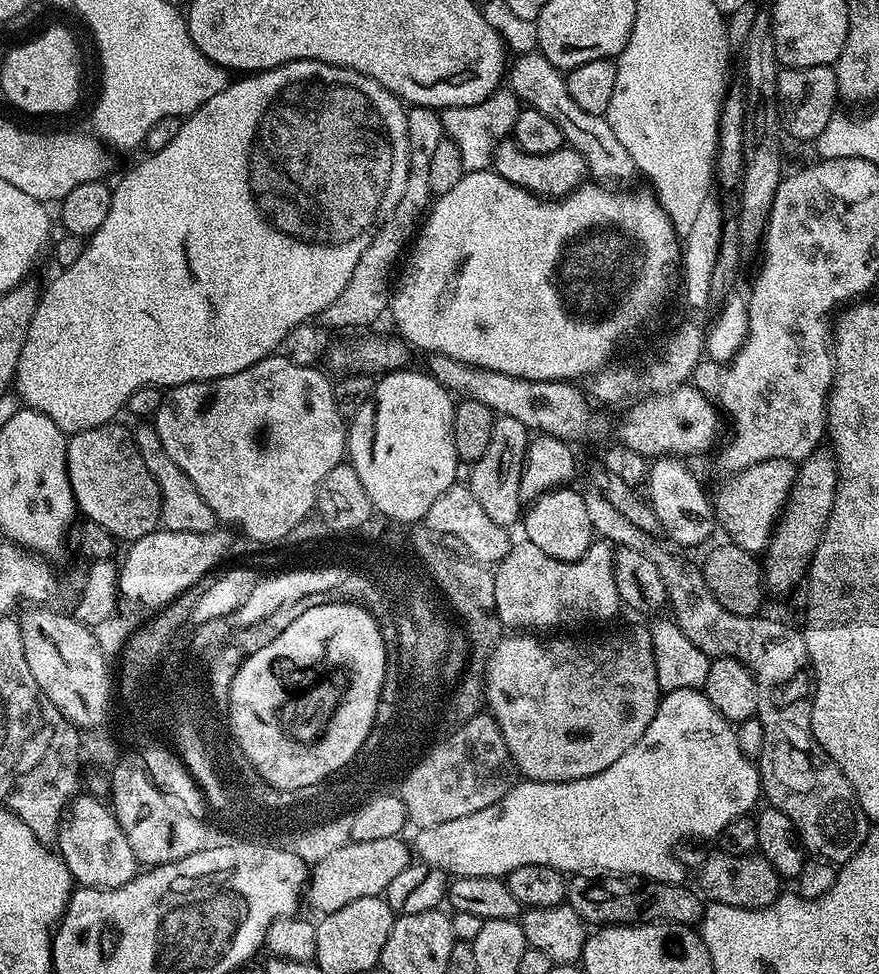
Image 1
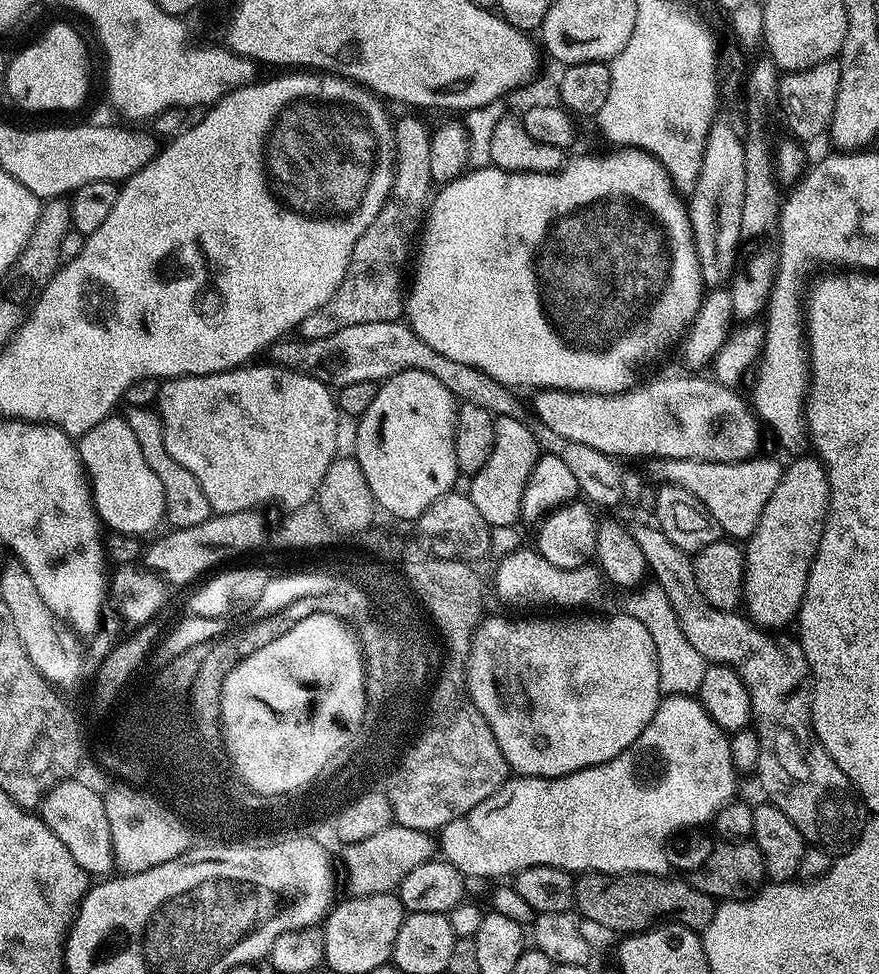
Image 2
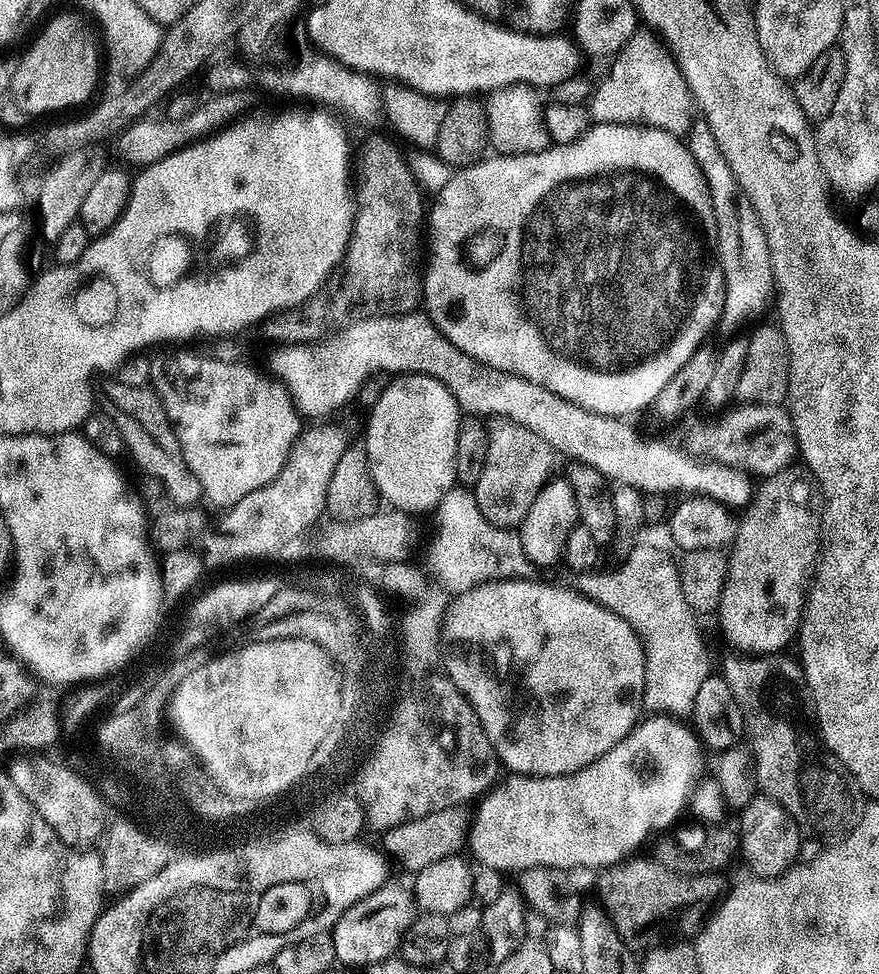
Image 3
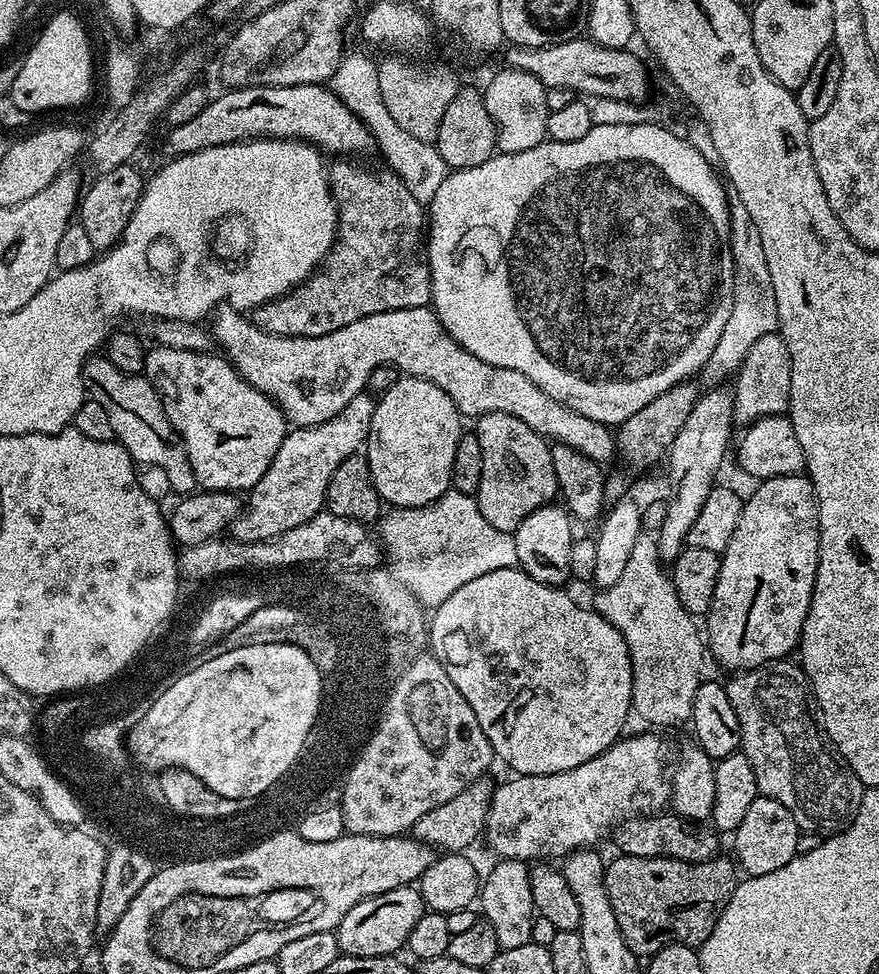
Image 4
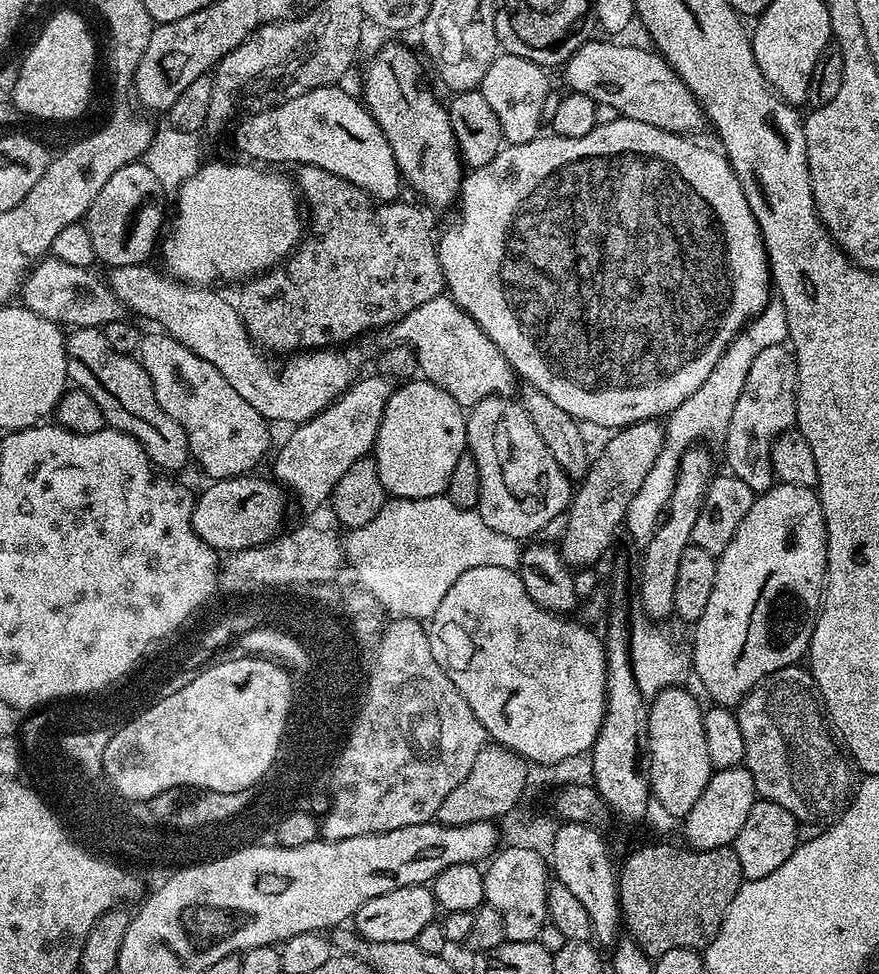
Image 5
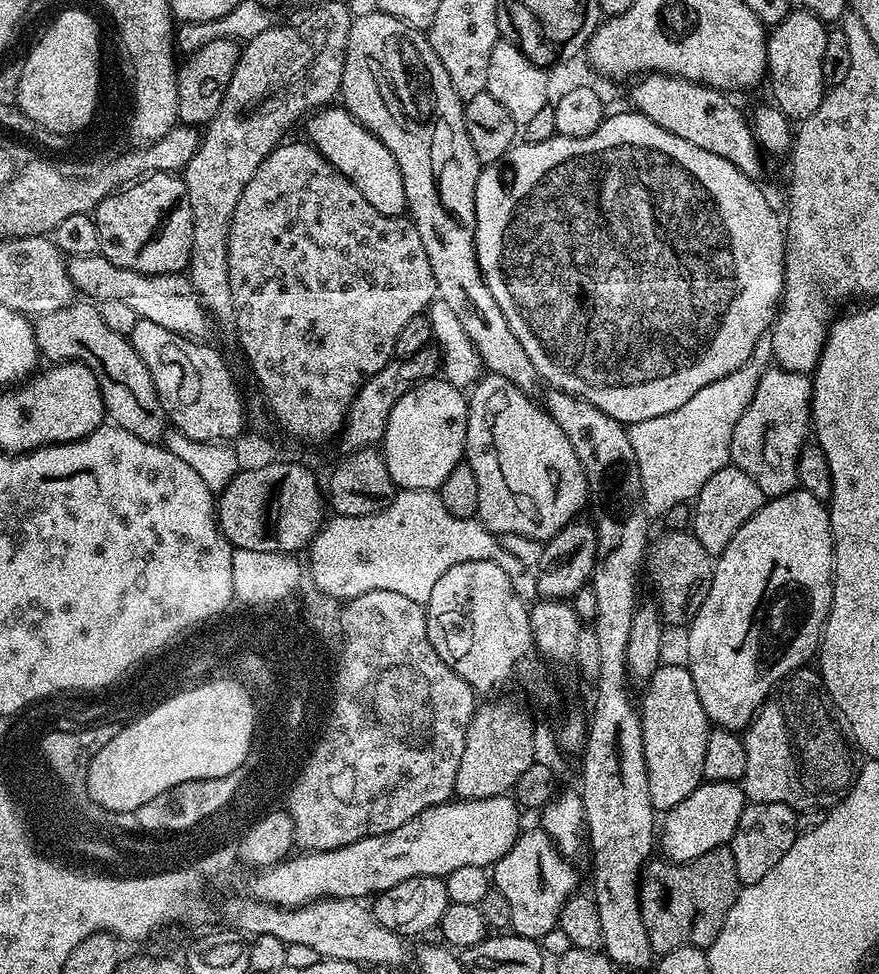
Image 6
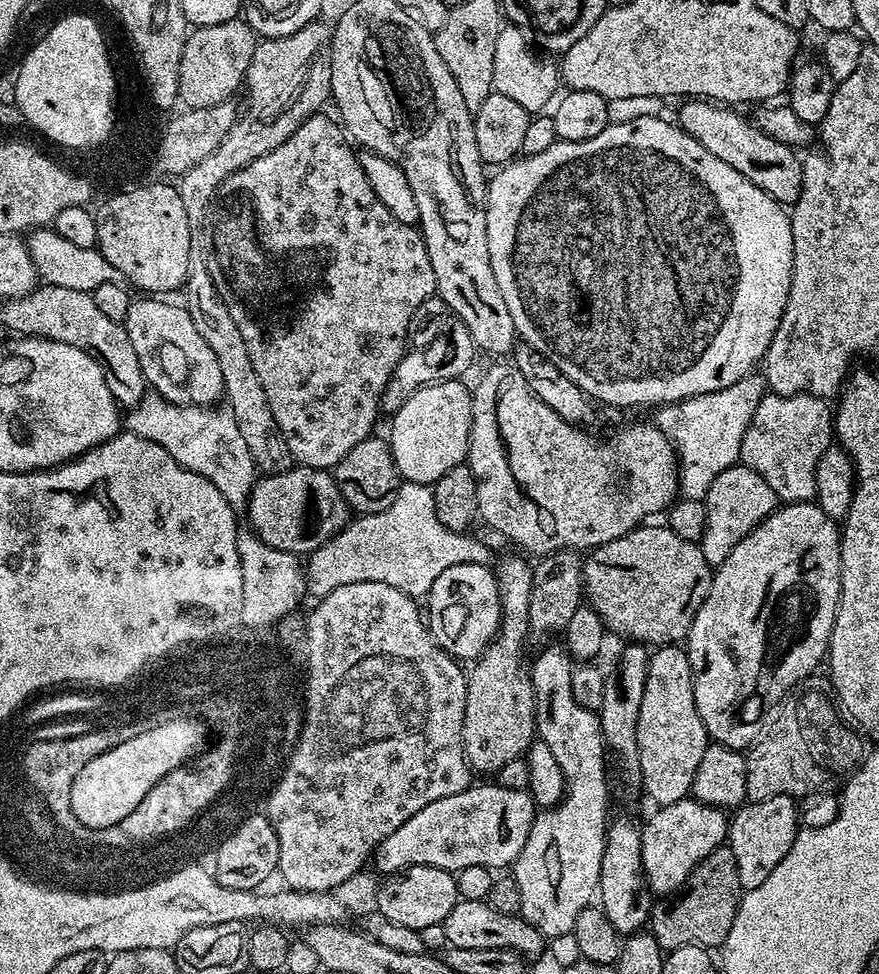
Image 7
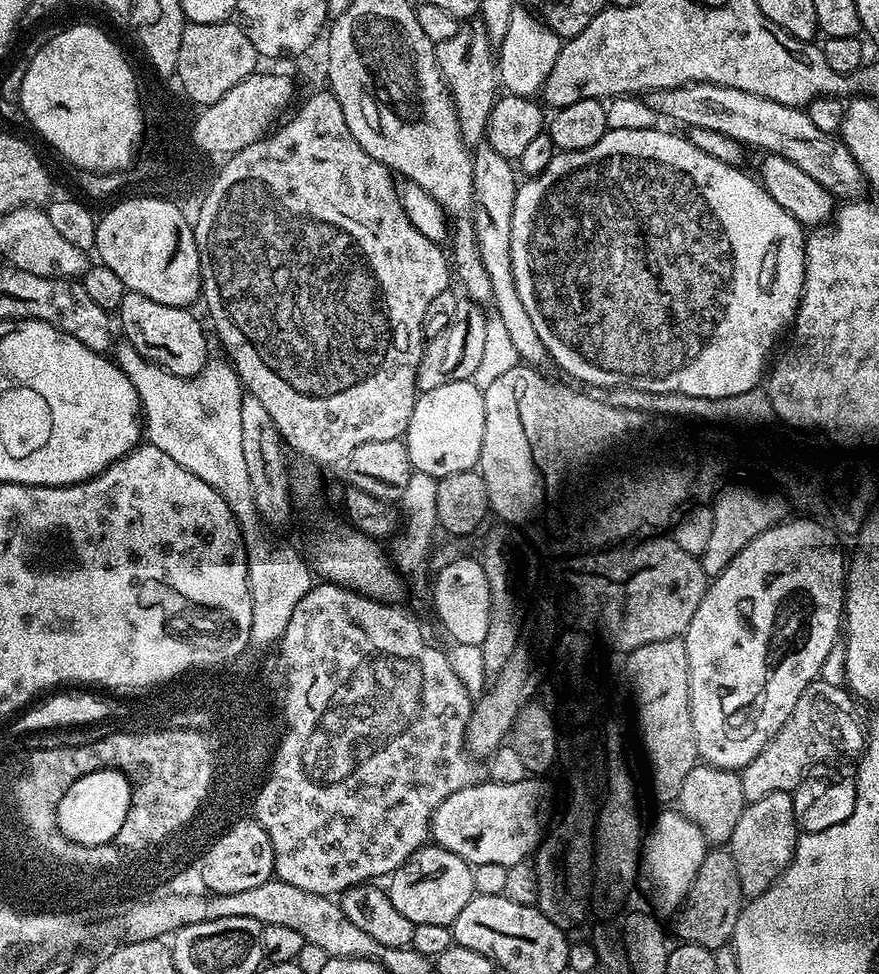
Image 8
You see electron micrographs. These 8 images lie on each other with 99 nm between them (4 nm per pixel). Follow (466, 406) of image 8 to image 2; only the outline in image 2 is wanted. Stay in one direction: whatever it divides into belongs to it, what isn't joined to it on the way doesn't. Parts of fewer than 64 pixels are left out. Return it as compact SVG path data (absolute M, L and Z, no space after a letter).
M406 369L406 371L384 380L379 385L374 402L370 403L369 409L364 412L363 416L359 417L357 424L360 425L356 428L356 452L354 451L354 459L362 466L362 474L366 474L366 482L370 482L370 490L374 499L380 496L380 501L383 504L388 504L388 508L392 508L392 512L400 512L400 516L420 516L435 500L442 498L447 492L453 491L453 484L458 475L456 459L454 458L454 426L456 425L457 407L458 400L450 390L438 378L434 378L422 370Z

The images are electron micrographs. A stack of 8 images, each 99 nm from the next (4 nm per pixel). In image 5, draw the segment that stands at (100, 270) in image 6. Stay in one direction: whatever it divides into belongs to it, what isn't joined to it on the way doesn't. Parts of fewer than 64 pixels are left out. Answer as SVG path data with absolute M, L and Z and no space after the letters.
M148 264L122 266L111 269L107 273L106 281L129 313L137 312L138 315L153 320L156 323L153 325L159 326L167 335L173 336L179 344L198 354L198 358L210 362L210 366L214 366L214 370L218 370L218 374L222 374L222 378L226 378L226 382L230 382L230 386L238 390L238 395L245 402L250 402L250 406L254 406L254 410L258 410L258 414L262 414L265 420L271 422L282 419L296 425L304 423L305 420L312 420L319 412L335 402L351 386L353 380L357 379L361 369L359 370L360 352L352 348L356 346L333 346L298 352L289 355L285 359L288 361L281 368L275 368L246 330L240 317L239 307L233 301L231 304L226 297L212 292L216 290L211 287L185 284L182 280L177 280L163 271L160 272L155 272Z

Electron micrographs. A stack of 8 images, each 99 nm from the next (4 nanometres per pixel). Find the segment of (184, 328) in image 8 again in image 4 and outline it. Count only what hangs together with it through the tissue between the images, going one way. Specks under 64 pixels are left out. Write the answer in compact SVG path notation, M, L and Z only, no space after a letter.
M152 346L148 348L143 375L160 395L166 418L170 418L174 430L182 438L192 473L201 489L244 494L254 487L262 474L266 474L270 462L274 462L274 454L278 454L278 446L282 446L290 431L290 425L284 419L284 411L262 394L262 390L245 384L227 358L211 352Z

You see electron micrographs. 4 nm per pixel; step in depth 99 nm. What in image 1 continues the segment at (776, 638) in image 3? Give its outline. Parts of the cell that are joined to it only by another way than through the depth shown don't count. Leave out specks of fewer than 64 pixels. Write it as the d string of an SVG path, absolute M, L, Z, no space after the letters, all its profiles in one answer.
M831 446L815 448L808 459L799 465L794 486L776 522L776 529L772 531L772 540L762 556L764 582L769 593L788 592L799 580L801 583L807 577L812 556L818 550L818 542L828 525L830 510L834 510L837 486L836 449Z

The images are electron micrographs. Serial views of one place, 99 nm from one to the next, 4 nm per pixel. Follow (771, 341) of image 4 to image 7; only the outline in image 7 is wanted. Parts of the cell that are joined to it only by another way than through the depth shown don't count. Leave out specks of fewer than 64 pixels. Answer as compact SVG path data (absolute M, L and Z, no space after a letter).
M805 392L793 396L766 394L758 402L758 410L754 410L754 418L748 427L746 460L752 471L766 478L766 486L770 486L777 501L803 504L816 500L815 471L823 452L834 444L834 412L828 404L825 397L811 396Z

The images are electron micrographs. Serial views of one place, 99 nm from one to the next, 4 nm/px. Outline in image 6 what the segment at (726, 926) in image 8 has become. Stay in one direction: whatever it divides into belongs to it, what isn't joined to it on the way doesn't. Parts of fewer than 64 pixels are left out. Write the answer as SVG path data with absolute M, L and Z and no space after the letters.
M731 847L715 848L702 854L702 858L694 858L685 864L678 864L667 858L656 859L649 859L640 874L640 909L646 922L646 934L650 934L653 953L663 954L679 948L707 949L714 938L718 938L726 922L726 914L730 914L736 894L742 887Z

